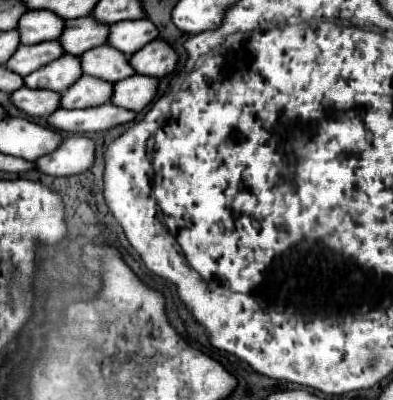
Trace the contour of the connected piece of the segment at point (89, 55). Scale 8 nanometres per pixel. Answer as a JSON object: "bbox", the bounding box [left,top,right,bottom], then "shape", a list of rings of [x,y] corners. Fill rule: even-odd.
{"bbox":[80,44,136,82],"shape":[[[102,44],[98,48],[92,48],[80,56],[84,74],[108,80],[108,82],[120,82],[124,78],[130,78],[136,74],[130,66],[130,58],[126,54],[120,54],[120,50]]]}

